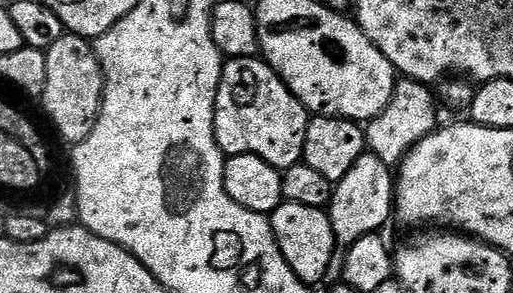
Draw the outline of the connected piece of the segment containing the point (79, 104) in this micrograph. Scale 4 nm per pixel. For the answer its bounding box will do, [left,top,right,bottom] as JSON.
[42,32,104,144]

